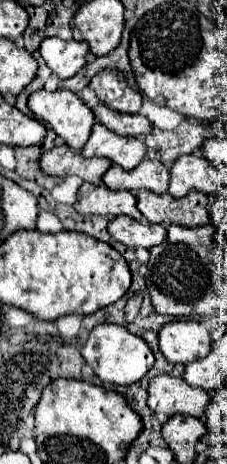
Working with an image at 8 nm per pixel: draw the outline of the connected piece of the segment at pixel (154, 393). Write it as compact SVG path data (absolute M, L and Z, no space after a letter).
M159 374L149 382L149 408L167 416L187 414L195 418L205 416L209 394L201 388L189 386L183 378Z

